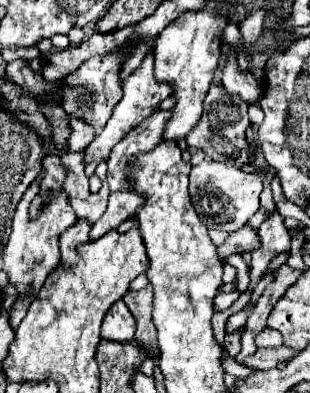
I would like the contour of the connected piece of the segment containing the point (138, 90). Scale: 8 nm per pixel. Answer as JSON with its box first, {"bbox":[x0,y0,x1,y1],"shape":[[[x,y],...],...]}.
{"bbox":[83,54,171,164],"shape":[[[147,54],[143,64],[129,76],[123,80],[123,98],[121,102],[115,106],[111,118],[107,120],[103,132],[87,146],[87,150],[83,152],[85,154],[85,164],[91,164],[91,162],[107,162],[107,158],[111,156],[111,150],[113,146],[129,132],[133,130],[135,126],[139,126],[139,122],[143,122],[145,118],[149,118],[155,110],[159,110],[159,104],[171,96],[171,88],[167,84],[157,84],[155,78],[153,78],[153,54]]]}

